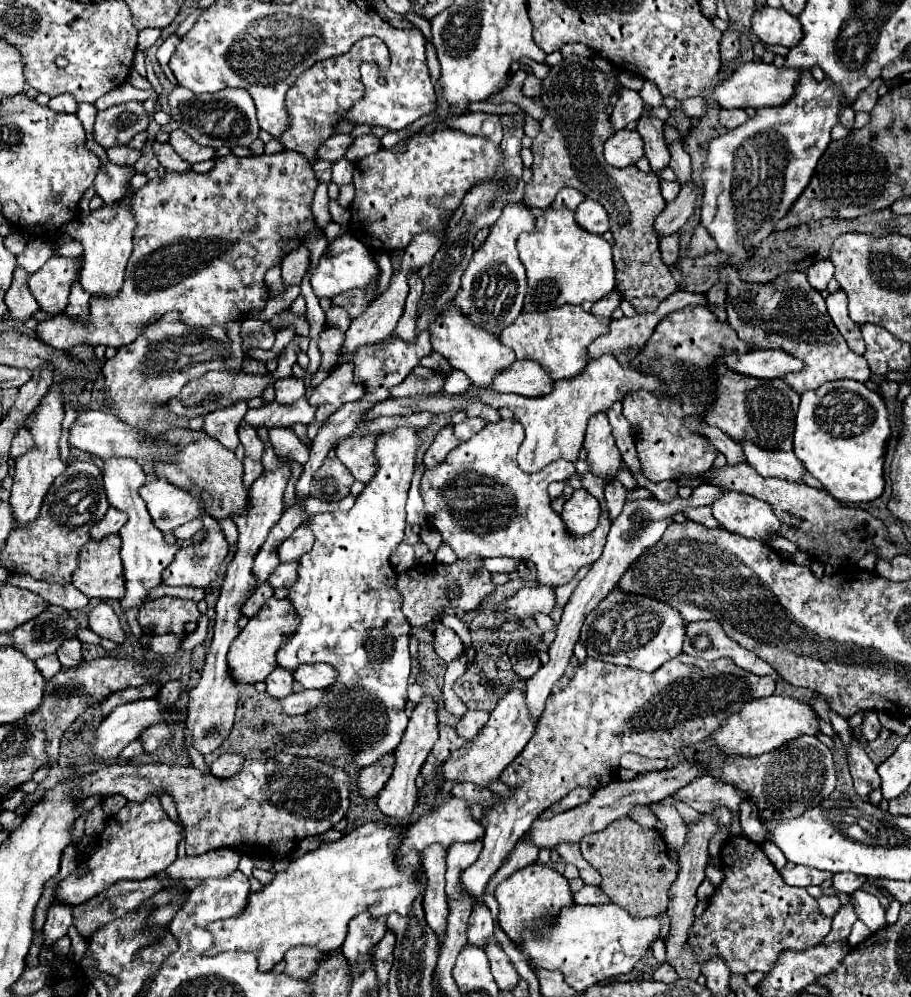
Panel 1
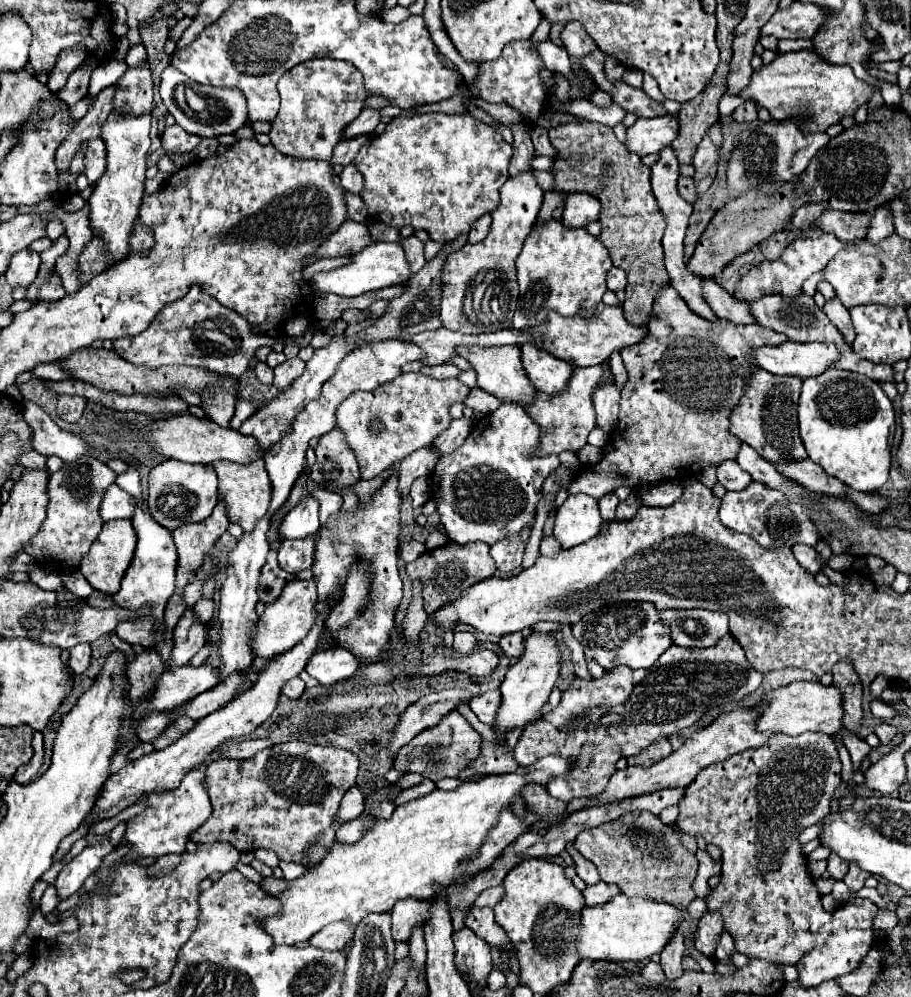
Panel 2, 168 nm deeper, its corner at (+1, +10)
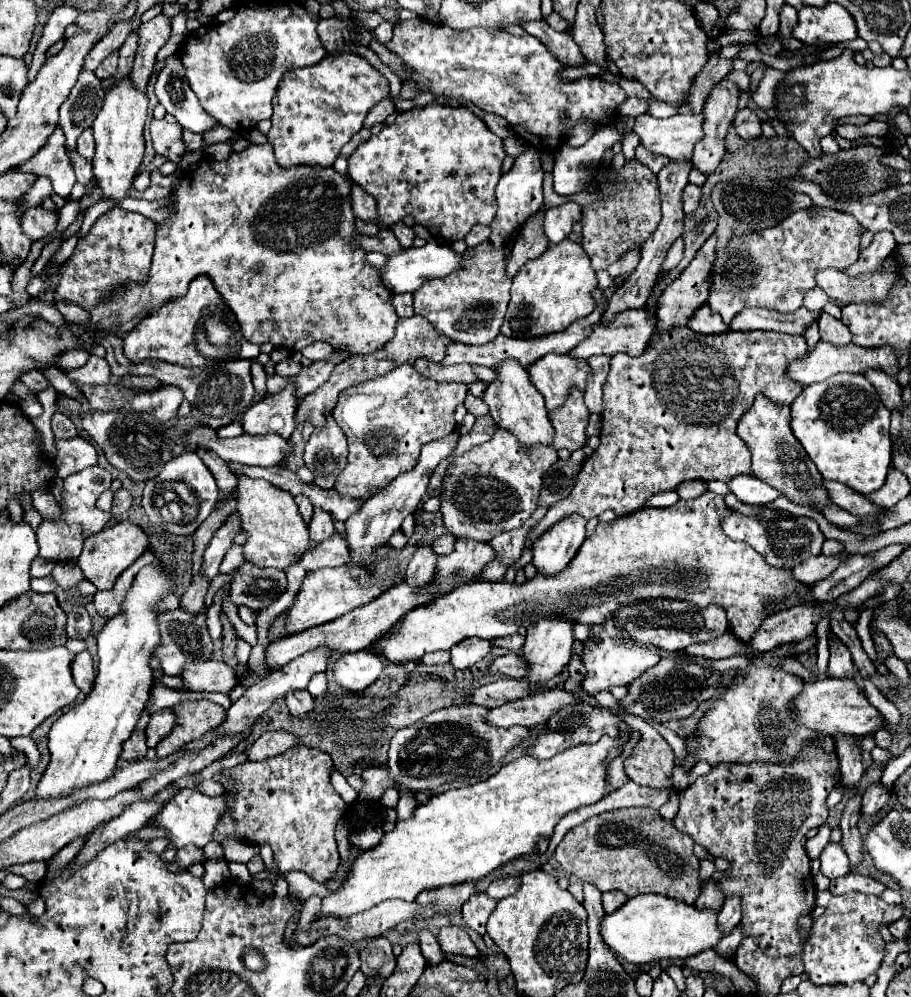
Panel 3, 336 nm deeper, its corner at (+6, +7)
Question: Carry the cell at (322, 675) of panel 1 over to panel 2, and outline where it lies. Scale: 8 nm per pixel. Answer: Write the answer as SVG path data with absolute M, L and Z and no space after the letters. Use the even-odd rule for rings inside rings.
M328 649L314 653L306 665L306 671L320 685L332 685L352 677L358 671L358 659L346 649Z

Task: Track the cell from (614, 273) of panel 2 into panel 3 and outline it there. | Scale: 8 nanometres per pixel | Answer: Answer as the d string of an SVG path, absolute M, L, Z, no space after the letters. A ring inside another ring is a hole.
M633 248L633 252L627 252L625 256L621 256L621 260L617 260L617 264L611 264L607 268L609 276L629 276L641 260L639 252L641 252L641 248Z

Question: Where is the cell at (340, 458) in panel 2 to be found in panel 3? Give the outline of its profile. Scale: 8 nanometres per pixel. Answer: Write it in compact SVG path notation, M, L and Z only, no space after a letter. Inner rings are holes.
M331 414L325 418L325 428L315 428L307 440L303 458L315 476L315 484L323 490L331 490L347 464L347 438Z

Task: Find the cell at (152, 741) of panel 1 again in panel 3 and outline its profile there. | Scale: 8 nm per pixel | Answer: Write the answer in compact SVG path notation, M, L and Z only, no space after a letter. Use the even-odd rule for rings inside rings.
M185 700L172 707L176 713L176 725L169 736L157 744L157 756L165 758L179 750L189 740L201 738L207 730L213 730L225 720L225 710L209 700Z

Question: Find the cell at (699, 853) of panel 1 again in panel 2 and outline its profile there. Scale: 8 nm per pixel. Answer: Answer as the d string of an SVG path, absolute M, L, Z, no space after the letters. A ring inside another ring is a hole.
M678 931L678 933L674 933L670 945L660 953L660 965L662 965L668 979L680 977L682 957L684 957L684 935Z

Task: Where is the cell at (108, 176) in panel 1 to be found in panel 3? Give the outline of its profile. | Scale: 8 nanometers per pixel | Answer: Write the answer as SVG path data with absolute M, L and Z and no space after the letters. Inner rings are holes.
M87 128L79 140L77 140L77 152L81 156L85 156L87 160L93 160L93 152L95 152L95 144L93 144L93 130Z

